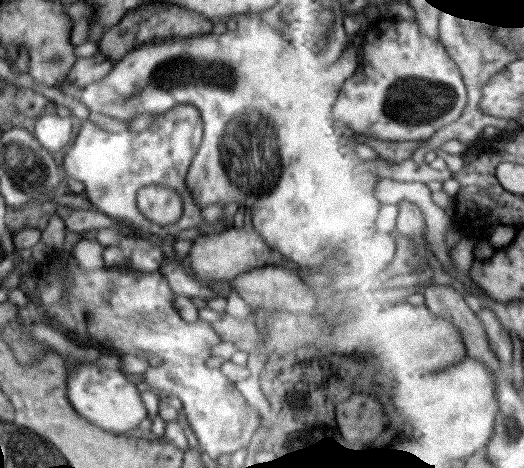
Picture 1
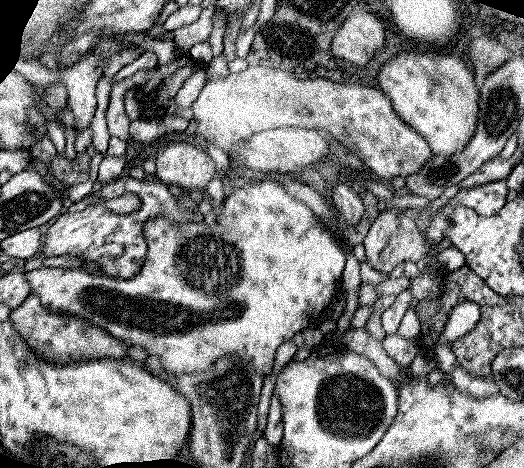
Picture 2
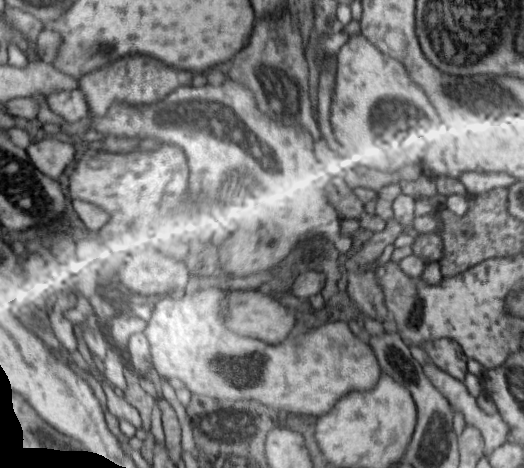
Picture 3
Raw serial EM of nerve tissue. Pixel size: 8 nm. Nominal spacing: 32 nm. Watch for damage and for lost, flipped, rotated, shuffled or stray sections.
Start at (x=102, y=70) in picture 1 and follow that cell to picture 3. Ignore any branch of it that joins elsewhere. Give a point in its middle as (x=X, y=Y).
(x=70, y=105)

